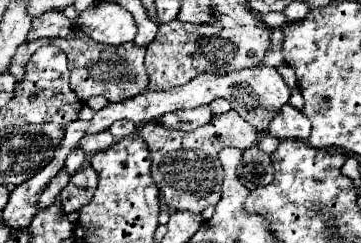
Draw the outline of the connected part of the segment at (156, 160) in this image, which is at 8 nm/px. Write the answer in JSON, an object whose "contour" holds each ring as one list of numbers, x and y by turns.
{"contour":[[237,111,215,115,209,125,203,125,195,131,175,131,167,129,159,121,149,121,141,127,139,135,147,141,151,151,151,171,153,179,165,199,165,203,175,211,201,213,209,205,217,205,221,199,223,167,217,159,223,147,234,147,242,151,254,145,259,133,249,125]]}

